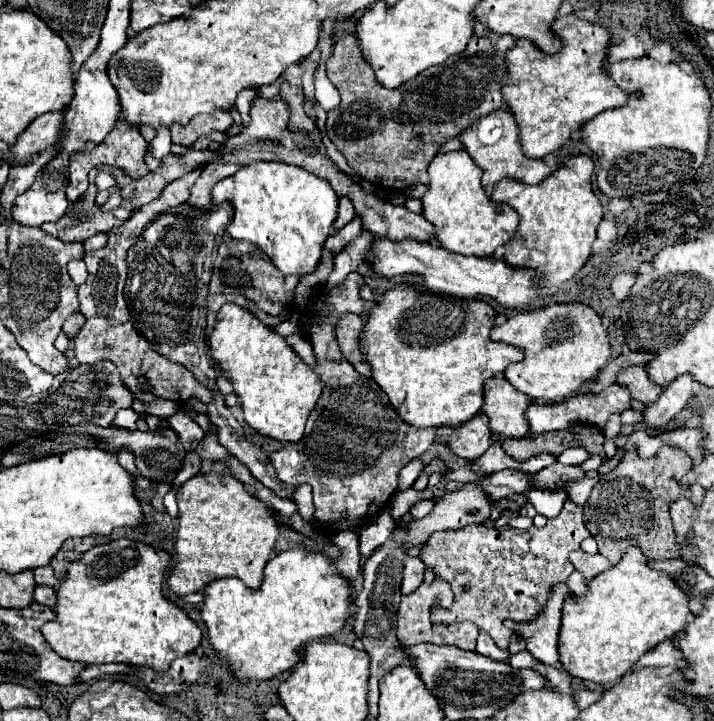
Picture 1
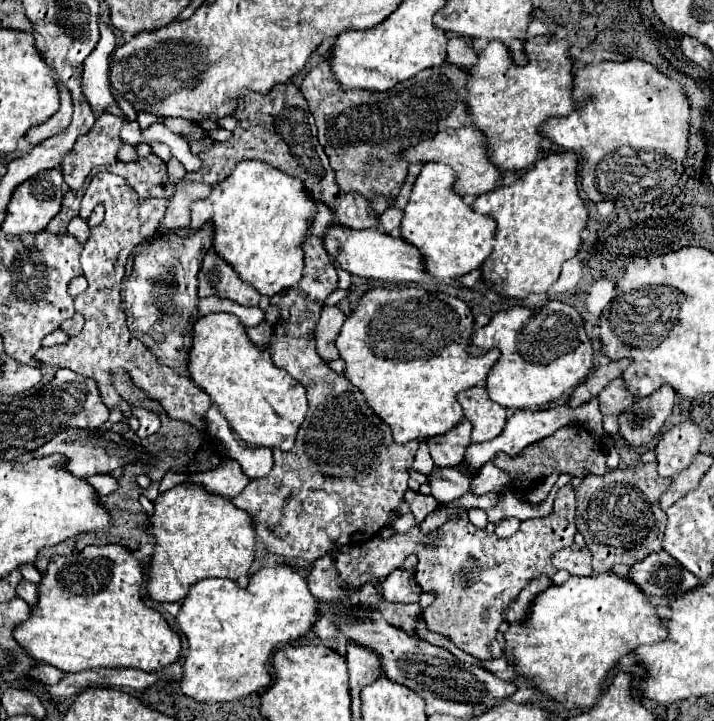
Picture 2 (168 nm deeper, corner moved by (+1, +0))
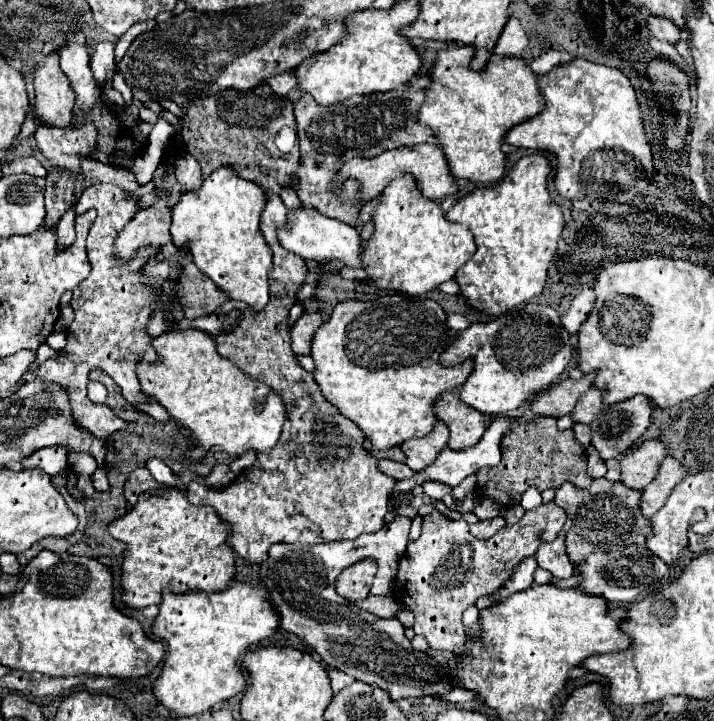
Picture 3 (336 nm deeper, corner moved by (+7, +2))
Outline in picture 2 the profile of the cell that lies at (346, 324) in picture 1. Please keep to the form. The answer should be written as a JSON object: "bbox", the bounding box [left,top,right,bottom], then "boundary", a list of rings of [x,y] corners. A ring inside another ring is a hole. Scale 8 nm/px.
{"bbox":[315,306,345,360],"boundary":[[[327,306],[321,310],[321,318],[315,326],[315,346],[317,346],[317,354],[323,360],[337,360],[339,358],[333,340],[335,340],[335,334],[339,334],[343,322],[345,322],[345,316],[339,308]]]}

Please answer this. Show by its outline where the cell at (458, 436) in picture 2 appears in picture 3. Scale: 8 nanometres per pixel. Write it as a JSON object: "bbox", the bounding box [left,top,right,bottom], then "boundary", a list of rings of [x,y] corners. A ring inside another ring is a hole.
{"bbox":[401,422,449,472],"boundary":[[[439,422],[431,434],[423,438],[407,440],[405,444],[401,444],[401,448],[407,454],[407,464],[419,472],[421,468],[427,468],[429,464],[433,464],[433,460],[437,458],[437,452],[441,452],[441,448],[447,446],[447,440],[449,440],[449,428],[445,428],[445,424]]]}

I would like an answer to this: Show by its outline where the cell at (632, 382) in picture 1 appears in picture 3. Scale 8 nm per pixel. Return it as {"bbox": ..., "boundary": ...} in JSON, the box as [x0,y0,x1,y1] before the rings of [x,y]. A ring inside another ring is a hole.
{"bbox":[571,388,605,424],"boundary":[[[589,388],[577,402],[577,408],[571,412],[571,416],[577,422],[589,424],[593,422],[593,416],[597,416],[597,412],[601,412],[603,408],[605,408],[605,402],[603,402],[601,388]]]}

